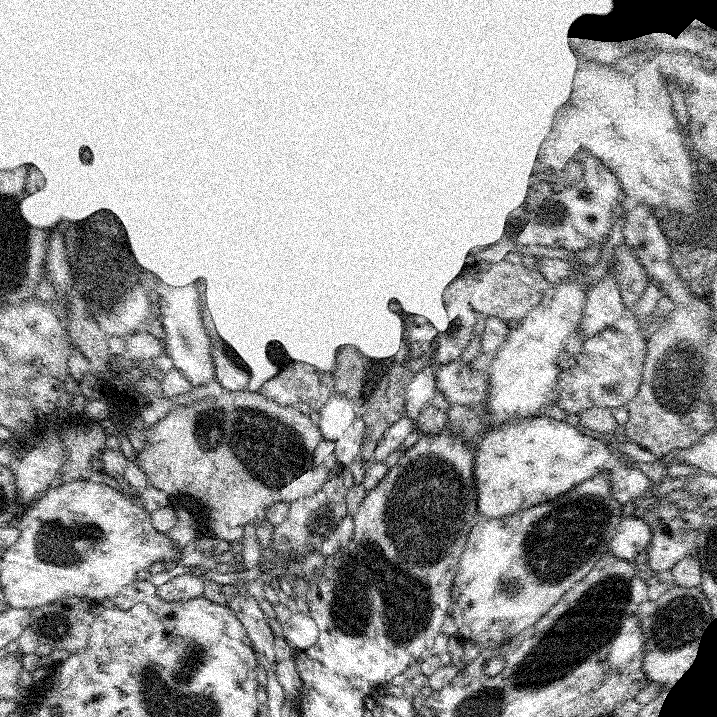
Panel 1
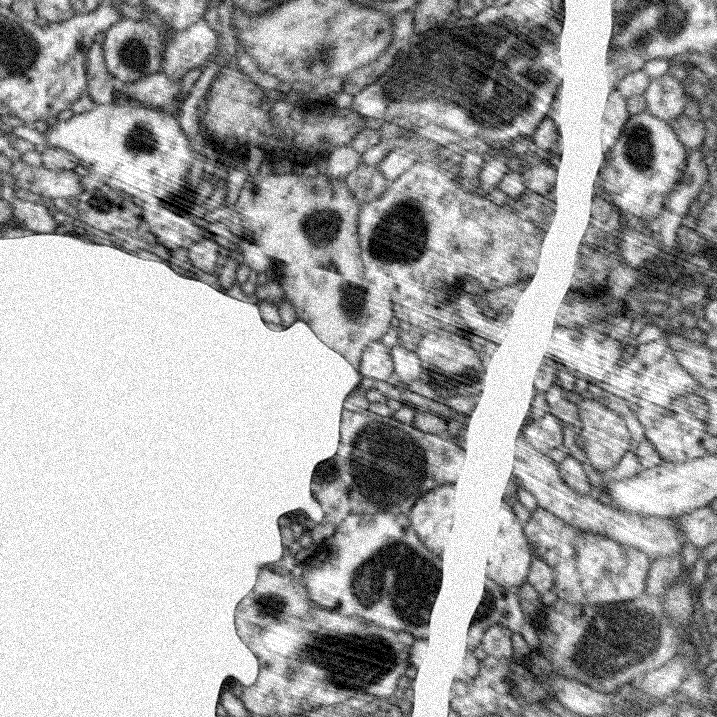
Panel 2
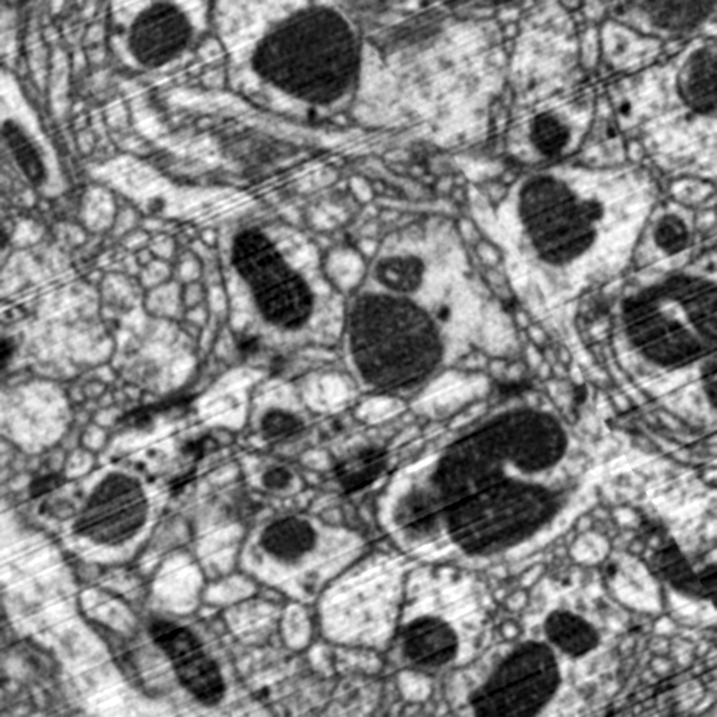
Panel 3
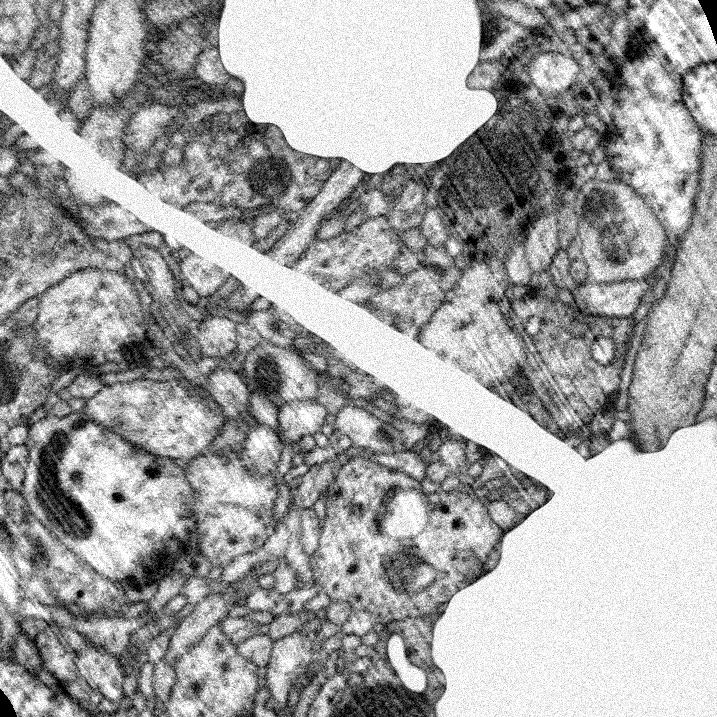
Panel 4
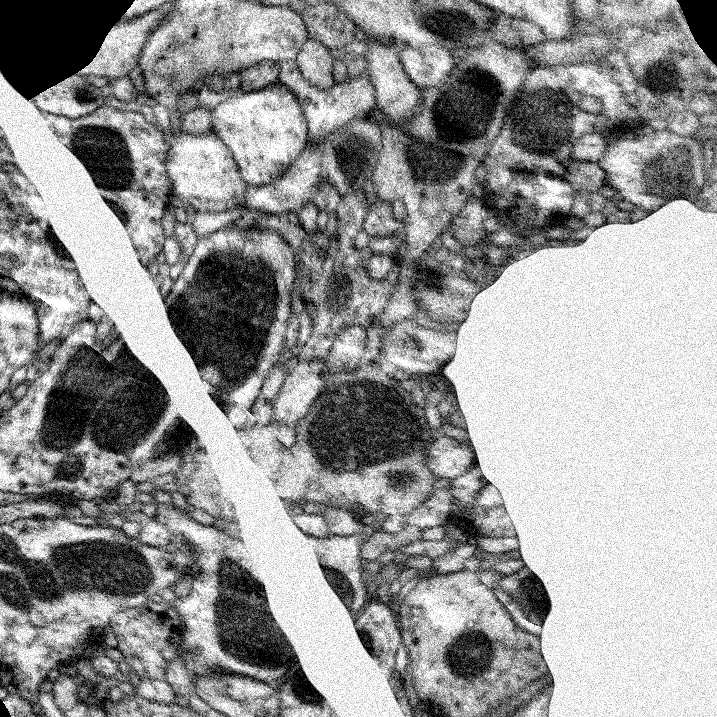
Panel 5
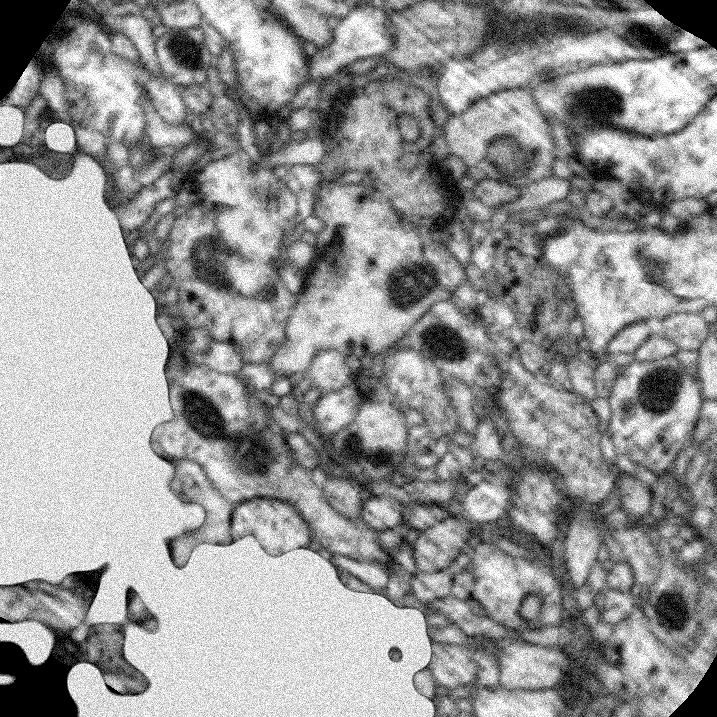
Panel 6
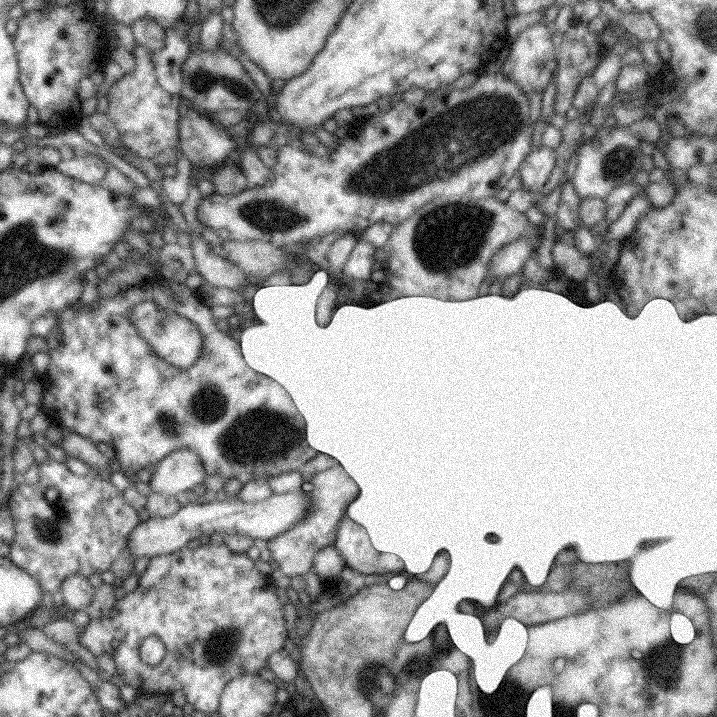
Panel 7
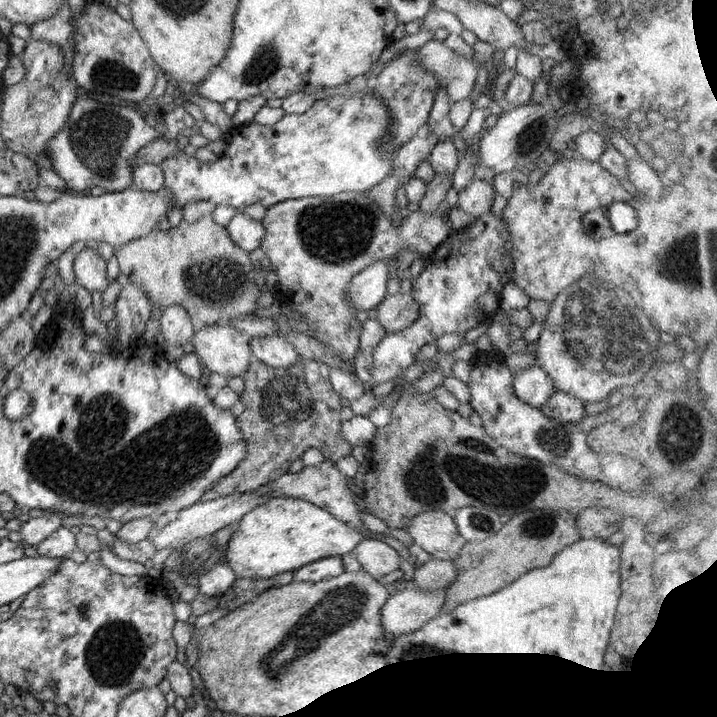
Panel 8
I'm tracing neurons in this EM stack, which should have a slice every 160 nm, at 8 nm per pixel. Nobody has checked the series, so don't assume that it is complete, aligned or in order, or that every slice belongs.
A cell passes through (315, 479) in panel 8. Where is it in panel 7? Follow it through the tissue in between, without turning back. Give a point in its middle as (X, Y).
(333, 490)

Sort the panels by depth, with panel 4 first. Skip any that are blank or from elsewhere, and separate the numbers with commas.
4, 6, 2, 1, 3, 5, 8, 7

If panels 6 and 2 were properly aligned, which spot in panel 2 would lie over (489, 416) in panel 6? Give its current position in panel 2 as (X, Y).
(471, 273)

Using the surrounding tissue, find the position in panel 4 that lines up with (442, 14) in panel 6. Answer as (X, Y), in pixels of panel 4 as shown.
(711, 340)

